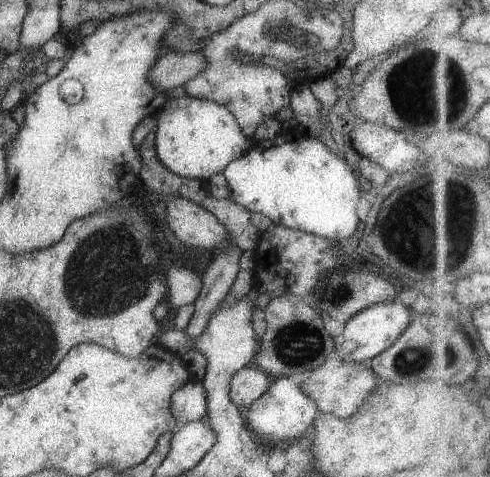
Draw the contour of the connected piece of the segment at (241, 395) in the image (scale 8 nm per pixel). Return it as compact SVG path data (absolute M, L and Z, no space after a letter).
M256 365L239 368L229 380L228 398L237 407L248 407L269 387L267 374Z

